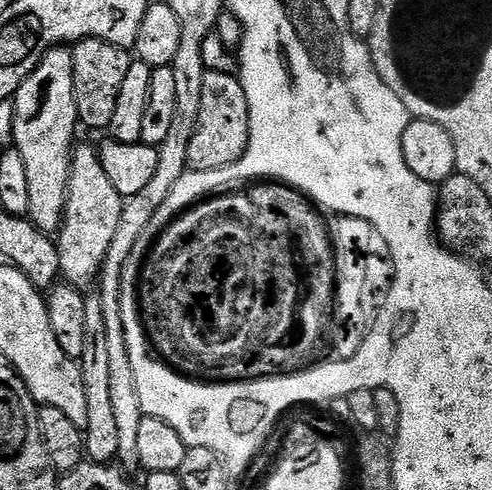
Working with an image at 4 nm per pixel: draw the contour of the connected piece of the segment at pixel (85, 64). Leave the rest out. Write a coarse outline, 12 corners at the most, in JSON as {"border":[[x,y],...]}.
{"border":[[108,41],[72,47],[83,128],[105,132],[132,55]]}

